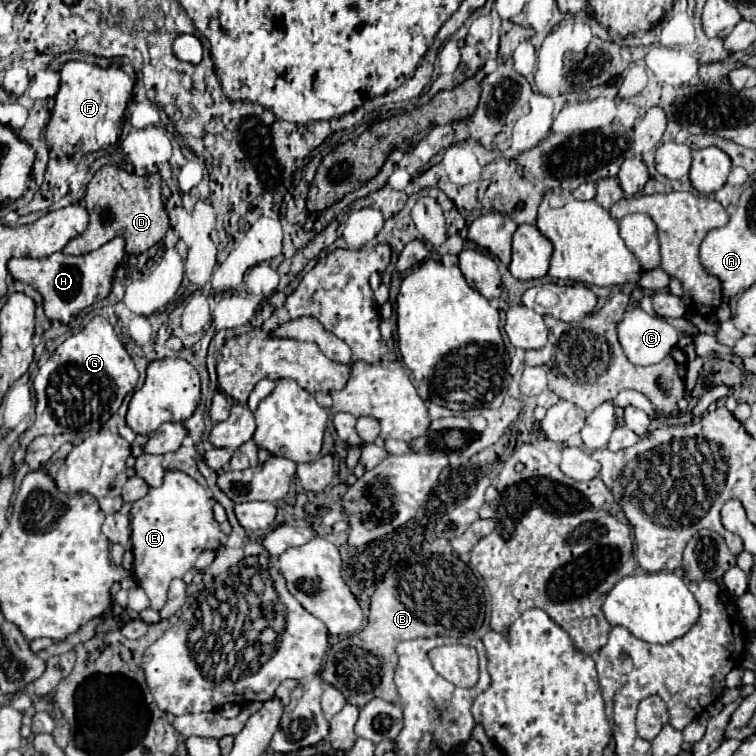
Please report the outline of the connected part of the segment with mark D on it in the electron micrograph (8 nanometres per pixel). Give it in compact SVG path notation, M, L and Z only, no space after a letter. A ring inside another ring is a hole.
M102 166L86 186L84 200L86 200L86 210L90 214L90 224L84 230L84 234L80 234L78 238L70 240L64 246L62 250L64 254L72 254L72 256L88 254L100 248L102 244L106 244L108 240L112 240L114 236L122 236L126 240L128 254L142 254L154 244L158 244L168 230L168 214L160 198L158 176L154 176L150 184L148 178L128 174L114 166Z

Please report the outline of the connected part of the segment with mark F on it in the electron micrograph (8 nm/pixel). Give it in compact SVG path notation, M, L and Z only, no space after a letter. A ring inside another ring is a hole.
M66 62L60 70L60 90L56 106L46 126L46 142L58 156L72 156L74 152L94 152L118 142L126 102L132 98L135 78L128 76L121 67L102 68L88 62Z

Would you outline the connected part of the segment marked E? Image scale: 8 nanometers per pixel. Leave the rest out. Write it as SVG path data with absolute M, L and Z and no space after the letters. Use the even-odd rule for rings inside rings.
M168 470L162 486L150 488L144 498L134 502L130 524L134 552L132 572L148 594L150 608L154 610L162 610L172 578L182 578L204 550L226 544L226 534L214 520L208 490L180 470Z

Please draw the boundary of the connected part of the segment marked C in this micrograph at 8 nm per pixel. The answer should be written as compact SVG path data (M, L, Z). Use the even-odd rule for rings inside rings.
M628 308L618 324L618 340L626 358L634 364L658 364L674 346L678 346L678 332L664 318L648 316L642 308Z

